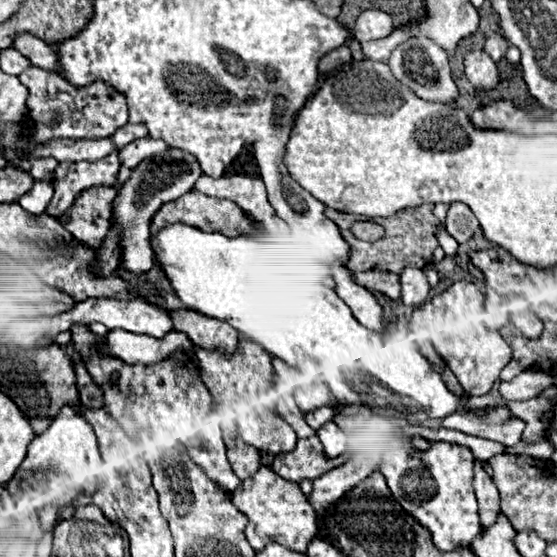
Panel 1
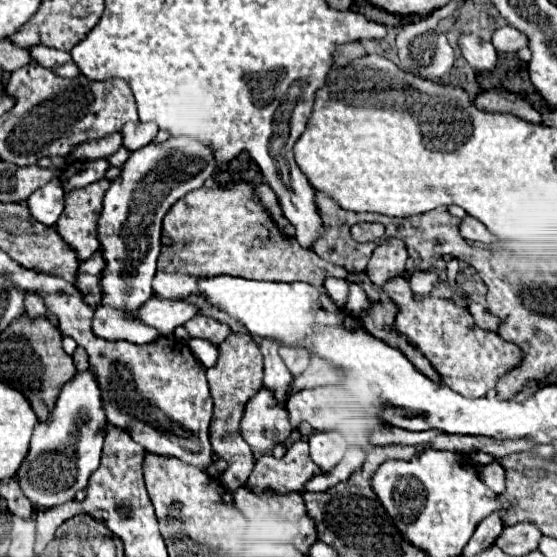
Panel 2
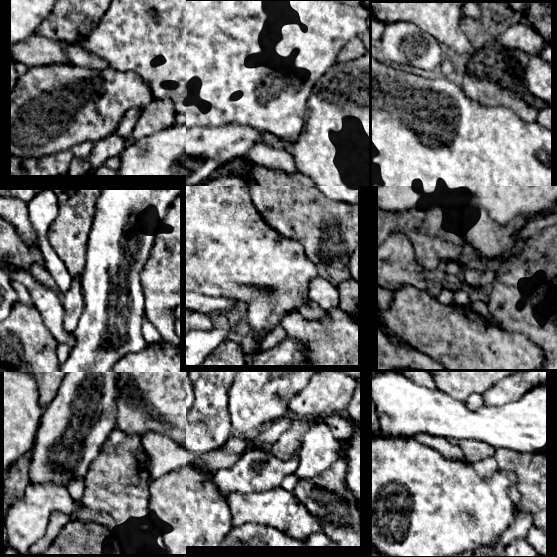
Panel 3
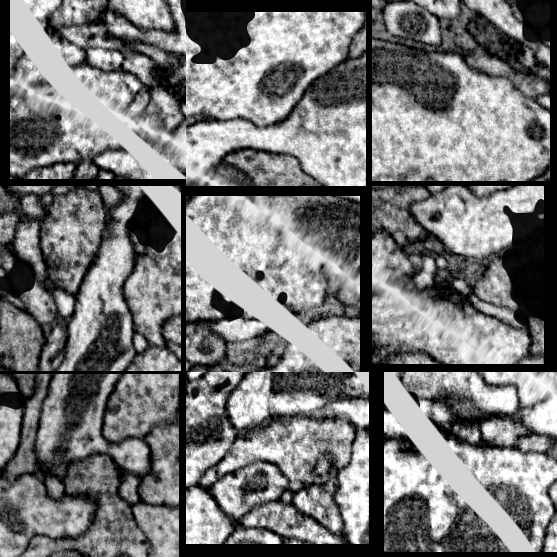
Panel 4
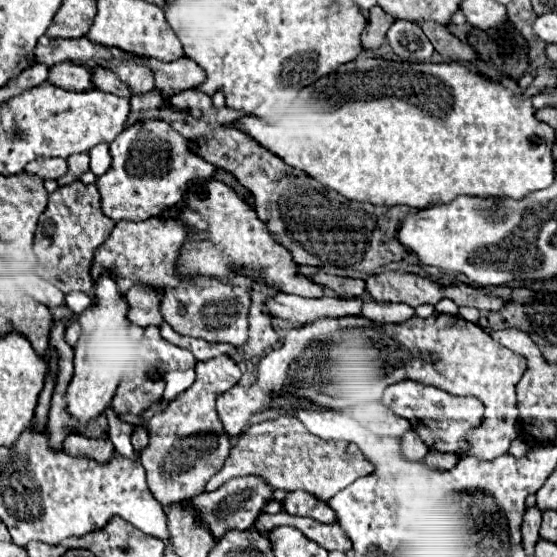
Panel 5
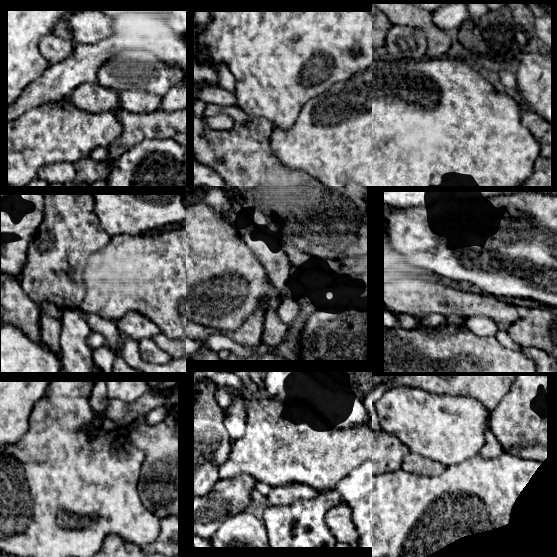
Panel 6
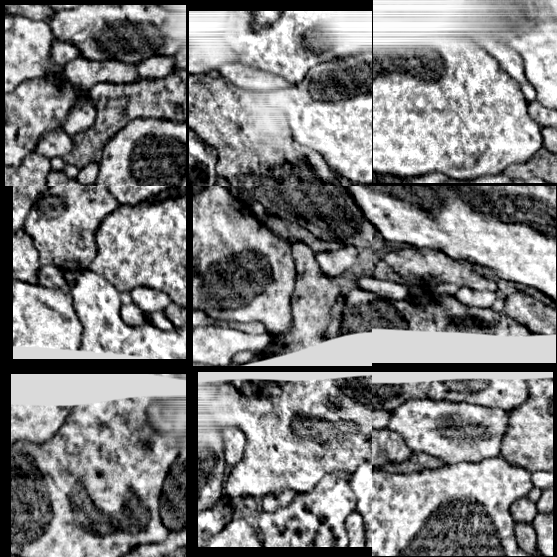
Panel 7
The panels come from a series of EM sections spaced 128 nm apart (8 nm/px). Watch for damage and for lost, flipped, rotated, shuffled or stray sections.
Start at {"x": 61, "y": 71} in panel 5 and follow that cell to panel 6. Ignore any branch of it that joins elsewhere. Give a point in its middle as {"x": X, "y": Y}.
{"x": 90, "y": 97}

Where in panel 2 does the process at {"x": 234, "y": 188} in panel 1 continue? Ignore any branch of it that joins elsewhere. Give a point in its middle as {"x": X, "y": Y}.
{"x": 266, "y": 192}

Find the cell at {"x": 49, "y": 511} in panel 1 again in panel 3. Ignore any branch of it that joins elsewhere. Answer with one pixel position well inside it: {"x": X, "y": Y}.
{"x": 117, "y": 494}

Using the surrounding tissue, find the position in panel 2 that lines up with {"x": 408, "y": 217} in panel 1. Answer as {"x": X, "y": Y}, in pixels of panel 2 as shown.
{"x": 412, "y": 215}

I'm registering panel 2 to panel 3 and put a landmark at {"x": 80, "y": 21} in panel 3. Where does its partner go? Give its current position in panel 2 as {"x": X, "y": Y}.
{"x": 70, "y": 33}

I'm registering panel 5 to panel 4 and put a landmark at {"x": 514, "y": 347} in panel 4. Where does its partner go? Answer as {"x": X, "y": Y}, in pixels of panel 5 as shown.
{"x": 522, "y": 369}

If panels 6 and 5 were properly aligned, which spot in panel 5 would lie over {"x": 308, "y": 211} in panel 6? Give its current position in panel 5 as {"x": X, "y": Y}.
{"x": 313, "y": 222}

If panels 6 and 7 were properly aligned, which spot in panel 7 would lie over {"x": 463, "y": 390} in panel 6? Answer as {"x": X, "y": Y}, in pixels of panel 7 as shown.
{"x": 468, "y": 400}

